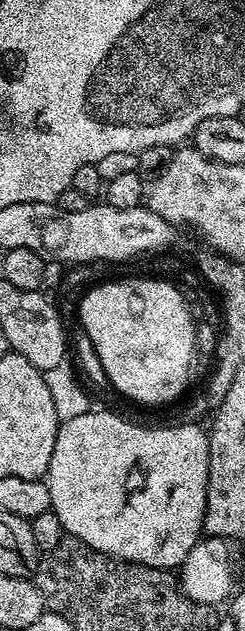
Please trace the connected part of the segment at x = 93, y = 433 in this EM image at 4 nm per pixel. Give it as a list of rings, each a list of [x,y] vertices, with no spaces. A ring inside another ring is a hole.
[[[93,412],[61,423],[52,448],[45,482],[52,492],[50,509],[60,518],[65,533],[113,558],[173,571],[203,537],[210,439],[201,425],[137,426],[118,414]]]

